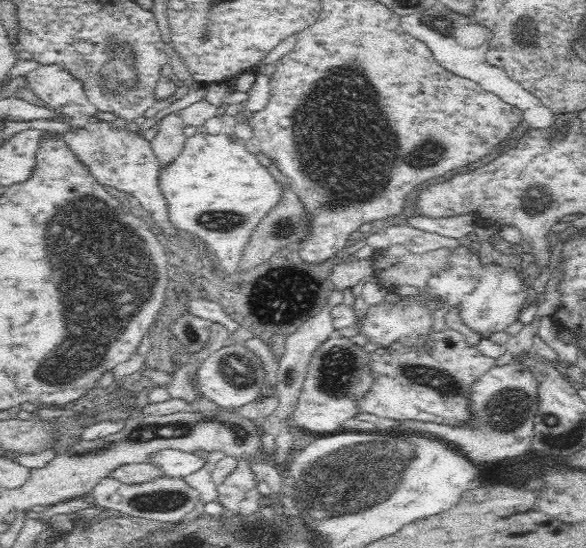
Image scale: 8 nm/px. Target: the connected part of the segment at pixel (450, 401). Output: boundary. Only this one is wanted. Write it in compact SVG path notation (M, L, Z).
M442 324L434 330L428 329L420 337L421 343L416 346L395 340L370 354L373 383L368 393L358 399L358 411L395 419L399 423L416 420L470 426L474 422L468 396L472 383L496 365L496 360L468 345L464 334Z

